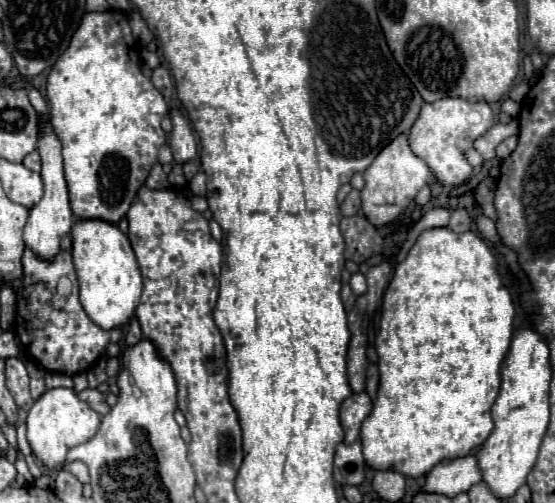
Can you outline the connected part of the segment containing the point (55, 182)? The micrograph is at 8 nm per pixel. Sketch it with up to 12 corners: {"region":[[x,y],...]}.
{"region":[[40,127],[44,197],[30,209],[24,243],[52,261],[74,217],[62,145]]}

